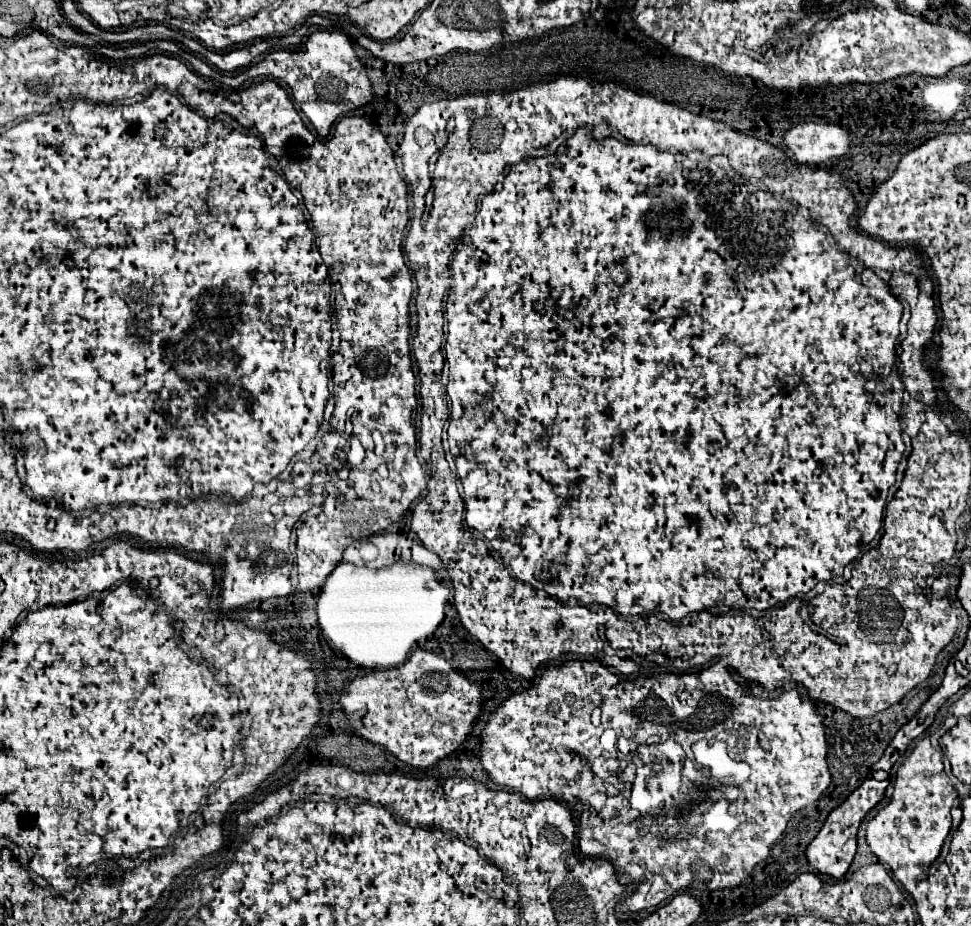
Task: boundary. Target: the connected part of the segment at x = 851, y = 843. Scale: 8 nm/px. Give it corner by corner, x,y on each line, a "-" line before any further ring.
856,788
838,808
834,808
828,814
828,818
826,818
824,826
820,828
818,836
806,848
806,860
814,870
818,870
820,874
832,876
832,878
842,878
848,872
850,862
852,862
854,852
856,852
858,826
860,826
862,818
866,816
866,812
882,800
884,790
886,788

